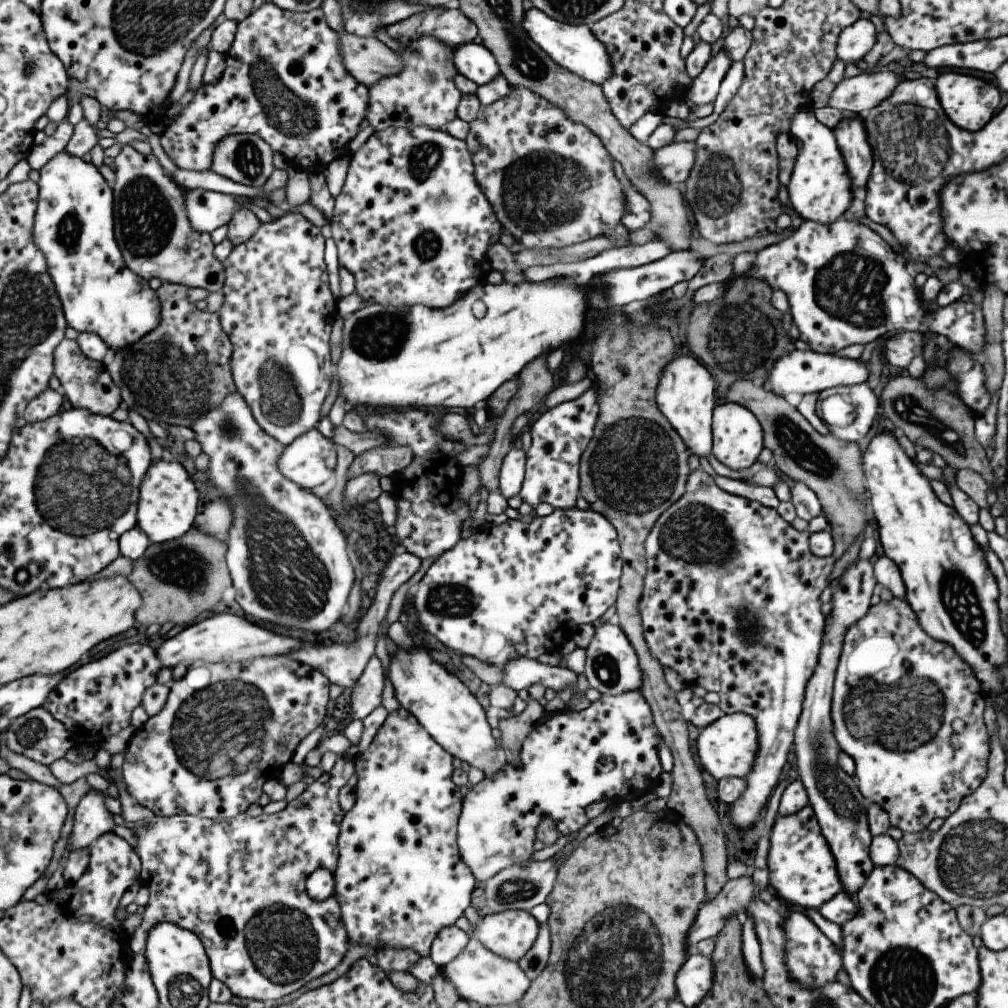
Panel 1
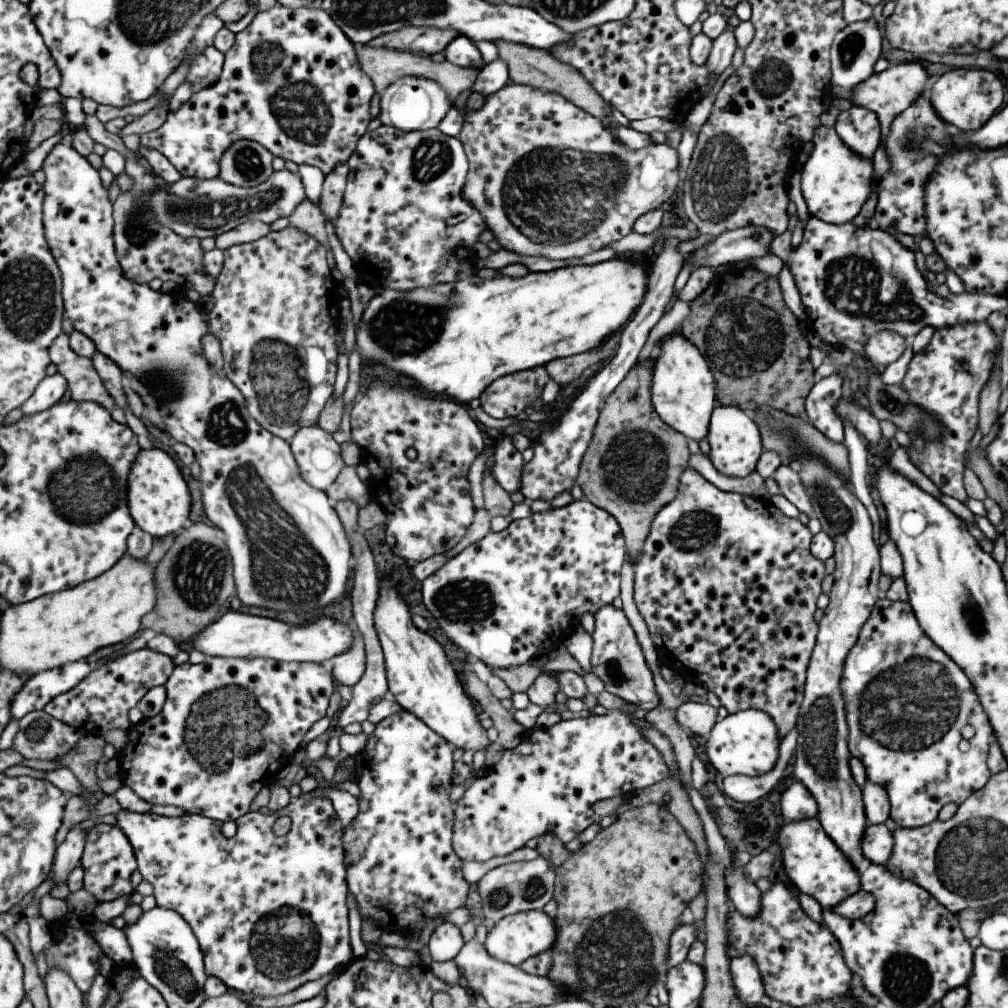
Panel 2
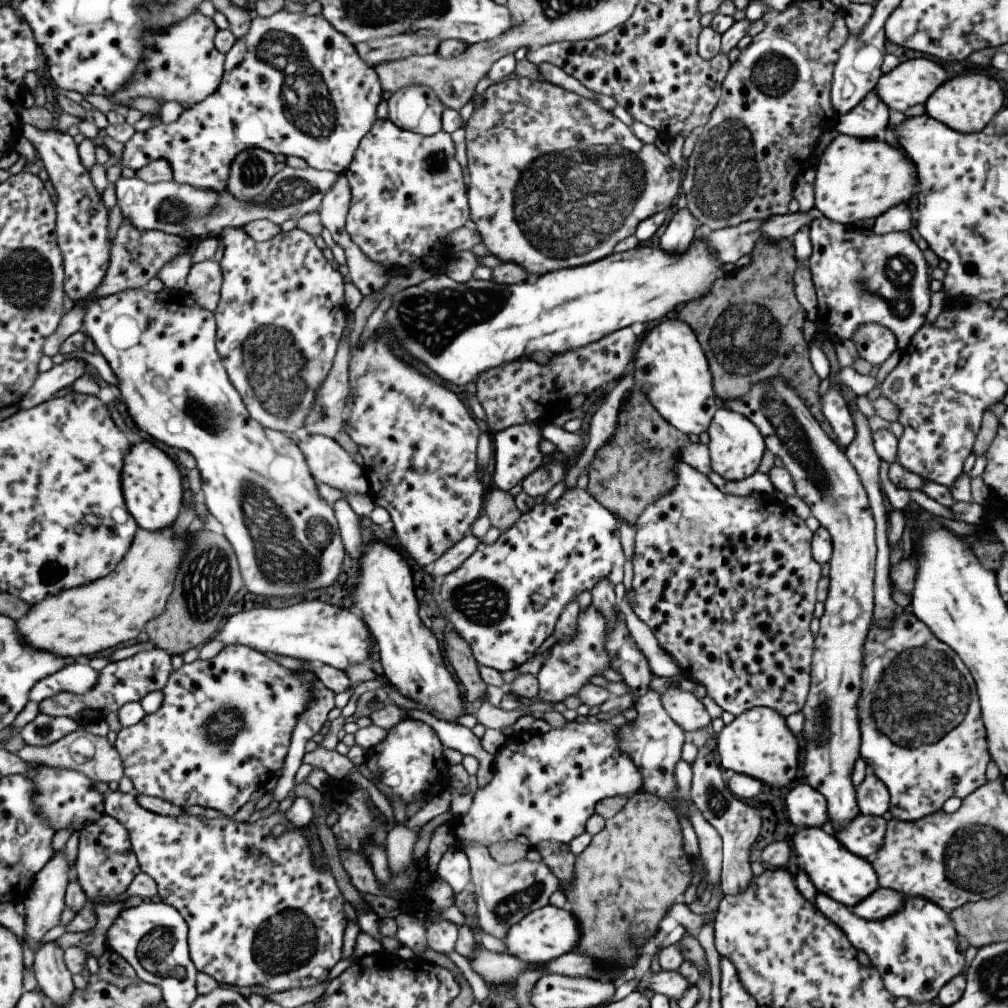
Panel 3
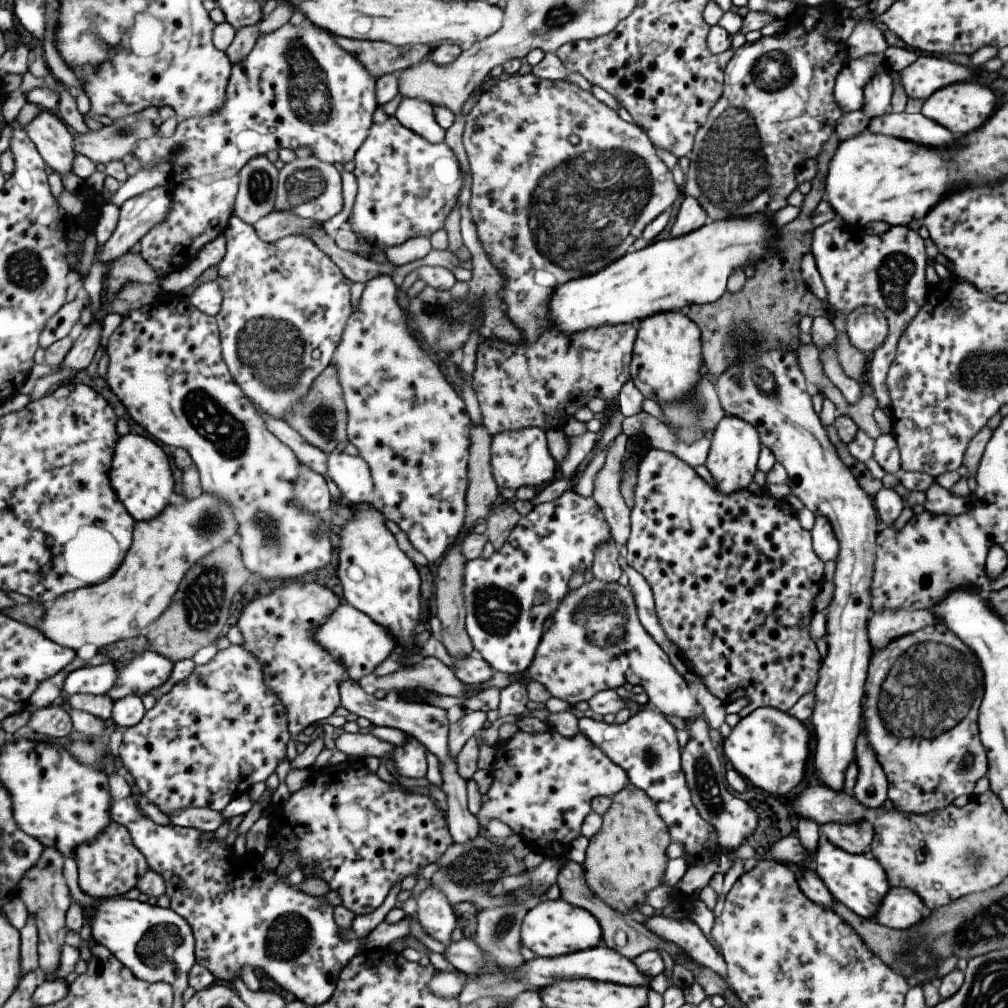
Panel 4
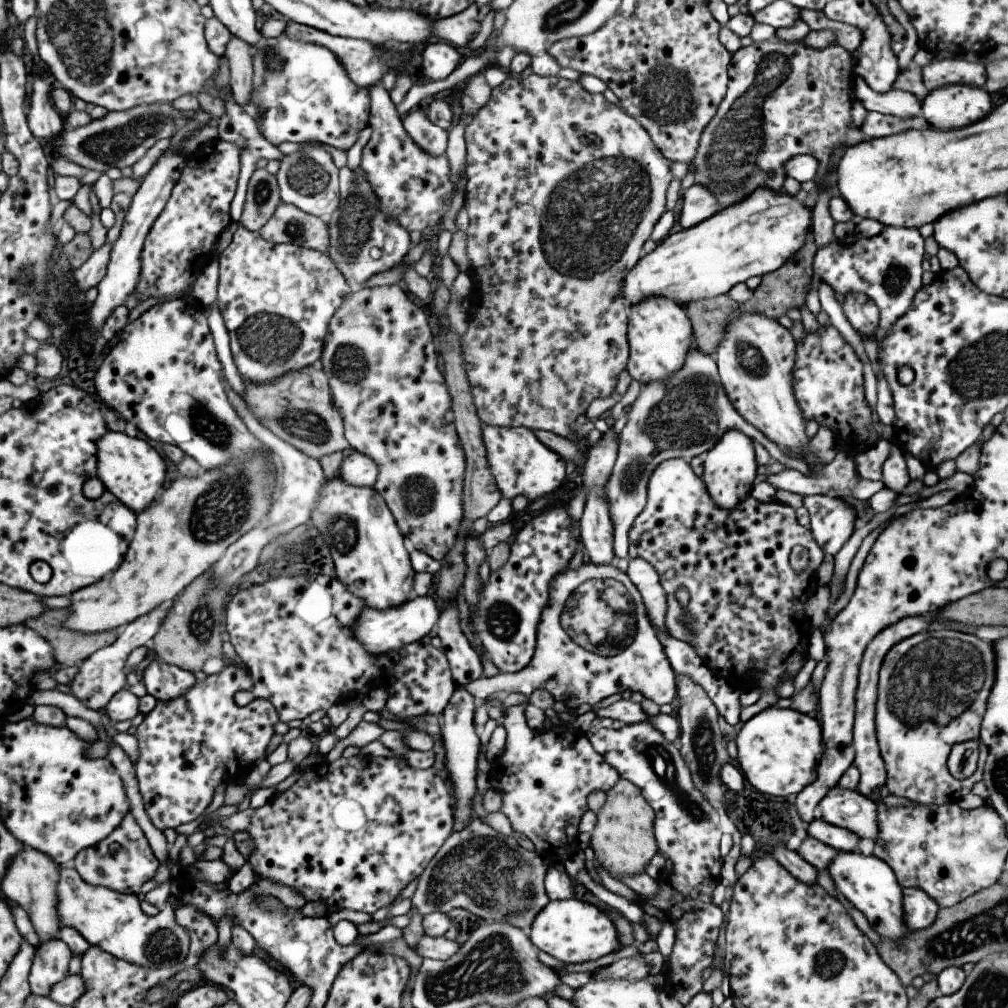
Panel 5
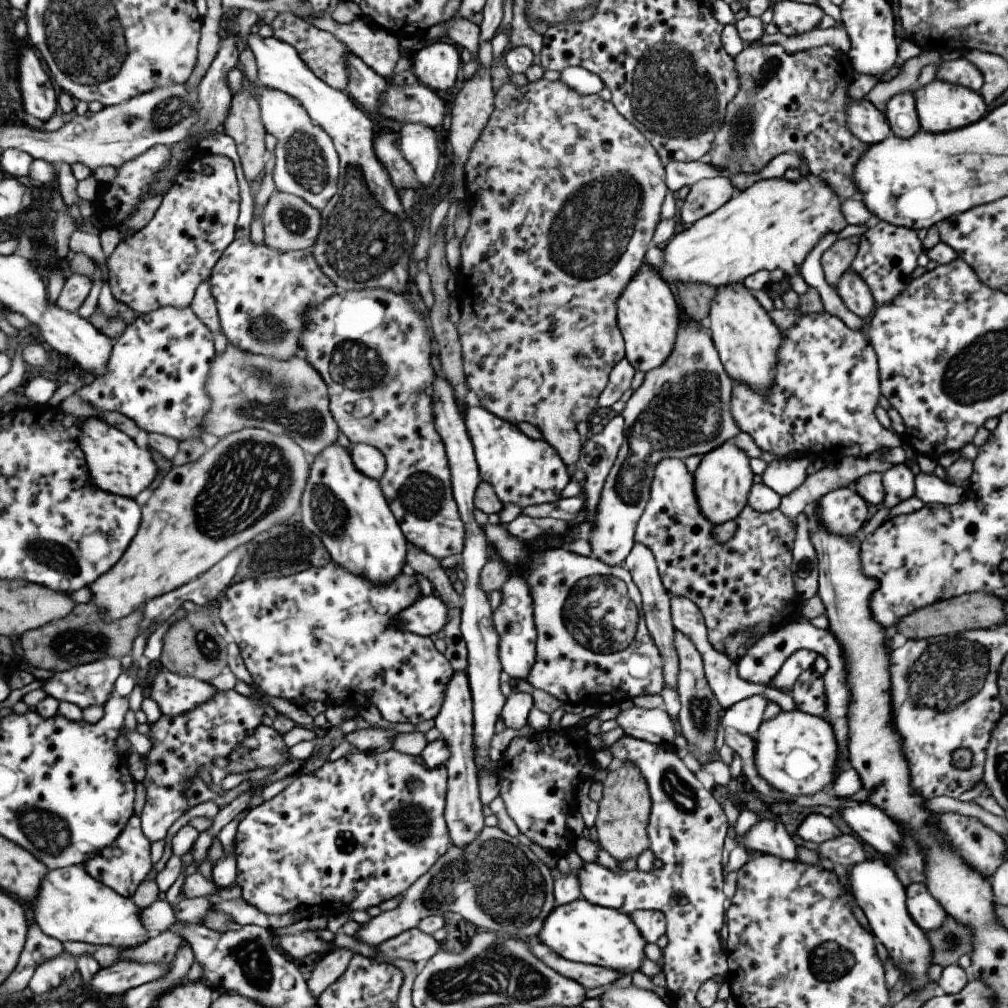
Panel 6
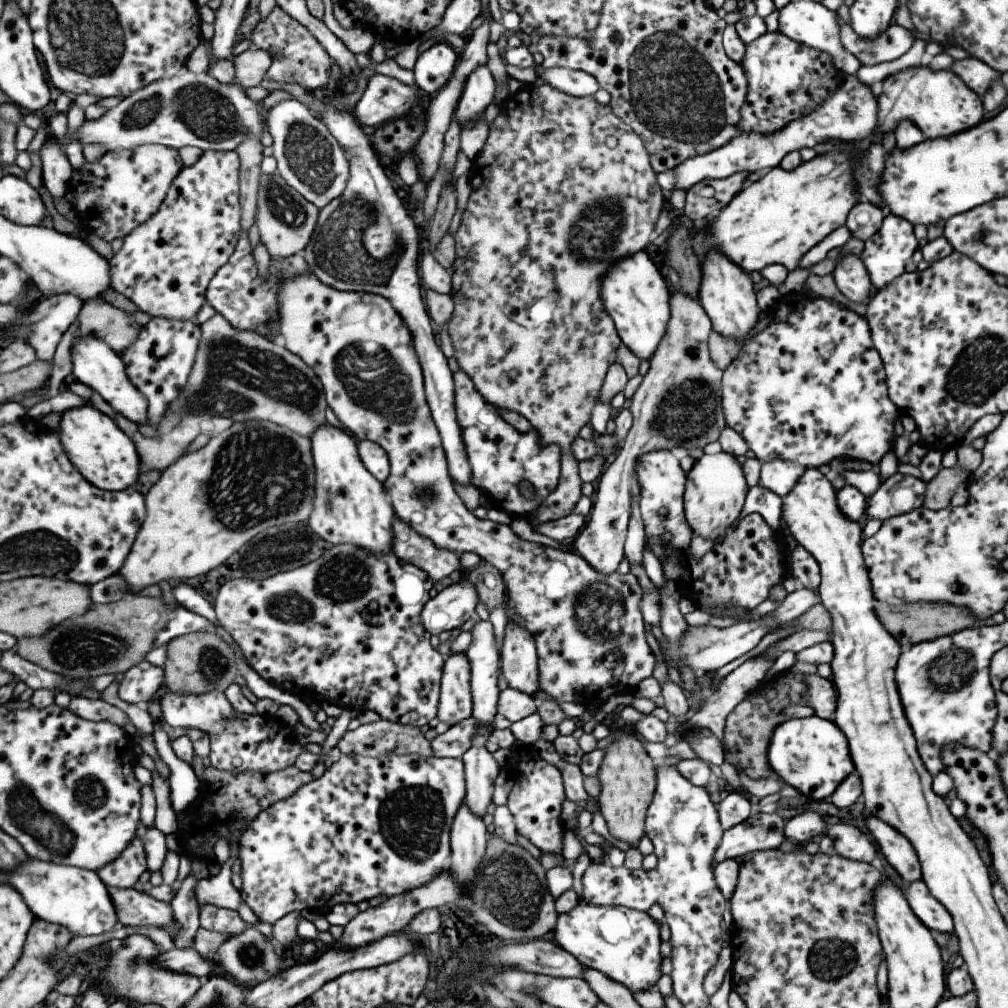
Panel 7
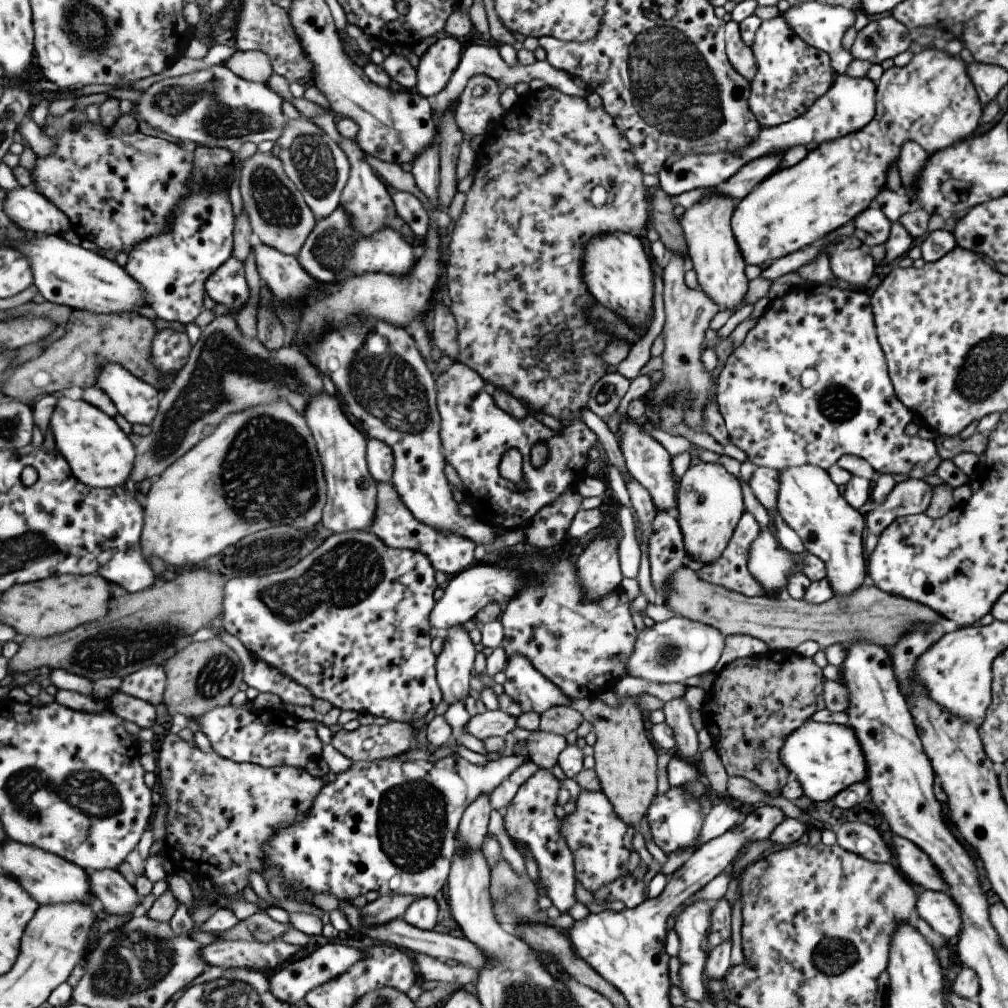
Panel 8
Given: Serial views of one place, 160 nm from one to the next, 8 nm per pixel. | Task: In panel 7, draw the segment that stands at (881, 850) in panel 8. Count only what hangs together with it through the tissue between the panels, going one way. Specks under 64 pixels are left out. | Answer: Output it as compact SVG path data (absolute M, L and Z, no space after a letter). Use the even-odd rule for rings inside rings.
M835 823L825 830L832 840L835 853L849 860L869 863L876 856L877 849L868 835L861 833L848 823Z

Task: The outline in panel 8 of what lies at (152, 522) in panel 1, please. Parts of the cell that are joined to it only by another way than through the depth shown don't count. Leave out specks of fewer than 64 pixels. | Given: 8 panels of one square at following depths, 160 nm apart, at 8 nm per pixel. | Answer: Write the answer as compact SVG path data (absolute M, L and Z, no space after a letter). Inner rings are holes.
M62 396L56 400L48 426L55 450L64 456L70 471L83 484L111 488L127 481L135 449L110 416L83 399L71 400Z

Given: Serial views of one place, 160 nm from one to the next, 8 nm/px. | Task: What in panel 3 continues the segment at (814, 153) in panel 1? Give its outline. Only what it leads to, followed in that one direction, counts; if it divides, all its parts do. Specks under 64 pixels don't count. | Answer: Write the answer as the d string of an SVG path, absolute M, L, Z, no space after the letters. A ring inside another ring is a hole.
M840 134L824 149L817 161L813 182L813 208L837 224L852 226L855 220L877 218L888 208L901 203L908 204L909 198L918 194L917 172L911 159L901 148L888 144L881 137L860 139Z

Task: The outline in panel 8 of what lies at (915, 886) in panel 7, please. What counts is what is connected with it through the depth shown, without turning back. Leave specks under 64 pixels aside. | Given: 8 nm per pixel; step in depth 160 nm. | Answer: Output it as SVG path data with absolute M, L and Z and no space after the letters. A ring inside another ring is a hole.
M925 889L917 895L914 910L916 917L922 918L933 932L941 934L944 939L959 934L960 910L947 892Z

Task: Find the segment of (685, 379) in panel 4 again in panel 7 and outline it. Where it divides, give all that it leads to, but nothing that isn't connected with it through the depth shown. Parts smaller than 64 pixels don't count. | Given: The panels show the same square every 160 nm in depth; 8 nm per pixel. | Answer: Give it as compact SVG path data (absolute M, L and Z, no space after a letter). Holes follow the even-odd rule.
M645 250L637 251L613 263L606 275L602 276L599 298L605 312L614 322L620 342L640 361L649 359L665 332L670 315L670 292L667 291L663 276L651 261L650 255Z

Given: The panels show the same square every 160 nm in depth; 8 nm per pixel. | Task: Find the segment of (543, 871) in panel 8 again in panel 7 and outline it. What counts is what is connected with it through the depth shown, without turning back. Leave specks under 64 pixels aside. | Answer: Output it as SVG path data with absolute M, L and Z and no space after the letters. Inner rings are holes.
M523 746L519 755L512 756L511 752L504 762L503 768L512 772L514 785L506 800L514 820L515 832L538 848L542 854L557 856L563 844L564 825L561 822L560 809L565 800L562 778L558 768L543 761L533 746Z

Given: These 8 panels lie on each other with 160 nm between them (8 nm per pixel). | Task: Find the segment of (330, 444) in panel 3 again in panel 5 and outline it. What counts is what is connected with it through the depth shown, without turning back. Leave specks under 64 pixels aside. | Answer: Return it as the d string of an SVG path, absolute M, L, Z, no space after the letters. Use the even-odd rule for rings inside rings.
M355 450L347 458L336 458L332 463L344 483L356 487L372 487L378 473L375 461Z

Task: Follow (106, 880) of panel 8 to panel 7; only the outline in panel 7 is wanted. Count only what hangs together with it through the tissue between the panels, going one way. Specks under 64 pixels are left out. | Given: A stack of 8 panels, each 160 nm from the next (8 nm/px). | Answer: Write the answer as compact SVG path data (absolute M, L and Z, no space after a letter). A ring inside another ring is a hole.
M106 886L107 894L112 902L116 920L122 926L167 926L175 924L171 916L169 903L157 901L147 892L140 892L133 887L115 888Z

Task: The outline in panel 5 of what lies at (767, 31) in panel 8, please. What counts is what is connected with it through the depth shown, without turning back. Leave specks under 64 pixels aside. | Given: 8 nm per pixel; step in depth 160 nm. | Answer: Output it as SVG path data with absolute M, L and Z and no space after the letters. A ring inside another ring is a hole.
M775 40L773 41L759 41L752 42L749 46L739 47L731 56L730 63L727 67L728 81L726 84L725 96L721 99L721 102L716 108L716 113L713 118L707 123L707 126L701 131L700 139L698 142L698 147L696 150L696 155L693 157L691 165L694 166L694 182L703 185L714 196L714 199L718 200L720 208L729 206L730 204L736 203L748 194L751 194L755 188L767 187L773 192L783 193L782 182L787 176L786 172L783 170L783 163L792 156L795 155L810 155L817 161L817 172L813 176L812 180L818 185L819 193L815 198L813 207L811 207L811 233L815 243L816 248L824 247L828 245L835 238L835 222L830 217L828 213L827 203L829 199L835 195L837 196L837 174L836 174L836 163L828 165L832 153L836 149L845 150L847 147L852 147L853 145L863 142L863 133L859 127L856 127L852 120L850 119L850 110L852 107L852 101L854 98L854 92L852 91L852 80L855 77L854 66L851 62L851 55L845 49L833 43L831 47L825 49L811 49L805 45L802 41L795 41L794 43L788 43L785 41Z

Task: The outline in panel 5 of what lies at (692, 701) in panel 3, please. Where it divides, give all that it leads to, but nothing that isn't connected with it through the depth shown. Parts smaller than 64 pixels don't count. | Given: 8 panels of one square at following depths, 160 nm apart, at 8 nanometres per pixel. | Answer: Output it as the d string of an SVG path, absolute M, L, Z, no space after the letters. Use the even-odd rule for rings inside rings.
M582 562L578 568L567 566L555 575L548 584L548 590L546 606L542 608L536 626L534 653L527 666L514 673L481 676L463 685L476 701L483 701L489 694L499 690L519 692L528 697L535 689L543 689L554 698L556 705L564 710L573 710L580 703L589 704L591 707L611 694L627 695L632 692L639 692L642 698L652 700L658 706L670 704L676 697L676 674L647 618L639 591L624 572L614 564Z

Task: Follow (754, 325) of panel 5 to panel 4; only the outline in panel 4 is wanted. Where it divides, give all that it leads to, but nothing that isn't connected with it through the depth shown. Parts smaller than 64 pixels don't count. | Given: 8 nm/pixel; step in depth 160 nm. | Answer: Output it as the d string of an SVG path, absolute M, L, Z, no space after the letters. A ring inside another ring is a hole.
M771 349L755 356L745 357L739 364L729 365L721 375L713 380L714 387L725 414L731 415L750 424L758 432L760 443L768 448L774 459L786 470L786 484L789 490L808 508L815 517L822 516L830 522L832 531L838 540L839 550L834 560L834 591L825 610L826 656L820 661L814 690L814 705L808 718L812 732L813 773L815 778L827 788L841 791L844 772L854 759L854 742L859 734L859 716L861 716L861 698L863 698L863 682L869 664L869 648L866 624L871 618L871 602L868 592L876 547L875 537L880 529L869 496L858 487L849 469L839 460L833 445L827 438L824 426L819 423L817 414L811 407L810 396L805 391L805 380L796 354L783 349Z

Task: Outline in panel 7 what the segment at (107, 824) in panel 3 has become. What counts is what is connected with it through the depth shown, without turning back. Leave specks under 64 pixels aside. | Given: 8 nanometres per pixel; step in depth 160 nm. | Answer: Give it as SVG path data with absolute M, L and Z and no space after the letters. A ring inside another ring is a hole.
M133 837L114 861L96 872L105 886L120 889L132 887L141 872L146 871L144 848L140 841Z

